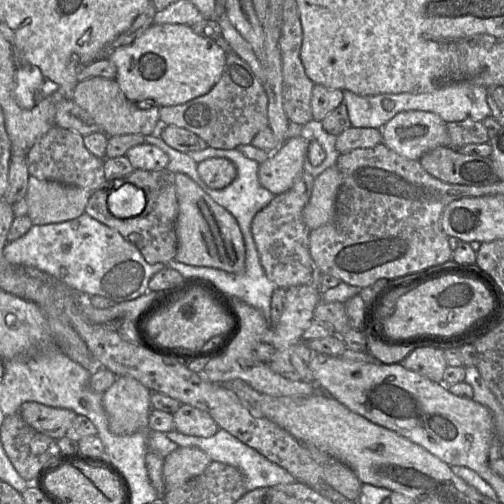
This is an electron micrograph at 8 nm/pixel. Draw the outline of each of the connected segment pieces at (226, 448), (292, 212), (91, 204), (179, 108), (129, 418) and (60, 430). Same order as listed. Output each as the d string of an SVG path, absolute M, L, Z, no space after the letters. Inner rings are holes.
M219 429L218 432L210 438L188 436L177 431L166 433L166 436L179 447L196 447L204 451L213 462L220 462L239 469L246 478L246 492L257 488L269 488L277 484L290 484L296 482L294 477L284 468L271 462L253 448L242 443L240 440Z
M302 171L294 185L286 192L275 195L272 201L261 209L253 218L251 232L259 254L260 263L266 276L277 288L288 289L293 286L308 285L322 291L321 271L310 254L310 230L303 220L303 210L307 205L316 177L307 171Z
M134 170L128 176L107 181L90 196L85 213L102 224L118 231L127 241L135 245L149 264L169 263L177 251L176 219L178 201L175 187L175 173L161 170ZM125 184L132 184L144 190L147 203L143 212L130 218L117 218L108 209L108 196Z
M227 52L223 73L214 87L186 103L160 107L159 121L193 132L211 148L236 149L251 144L255 135L269 125L268 96L249 64L235 53Z
M117 377L114 384L102 394L102 404L106 412L109 429L116 435L130 435L138 431L149 430L148 418L152 410L152 392L132 377Z
M37 402L23 403L18 413L29 426L56 440L66 435L77 416L72 410L50 407Z

